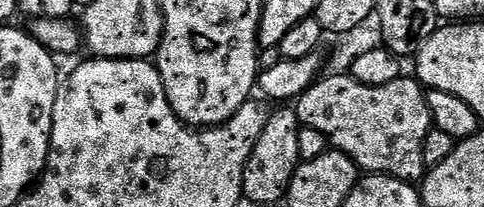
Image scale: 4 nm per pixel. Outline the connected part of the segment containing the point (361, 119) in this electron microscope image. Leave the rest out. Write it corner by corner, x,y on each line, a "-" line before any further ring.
348,74
314,81
296,101
298,123
320,130
331,149
343,152
366,174
421,181
424,175
422,143
430,133
432,117
426,92
417,79
403,78
388,86
364,86

